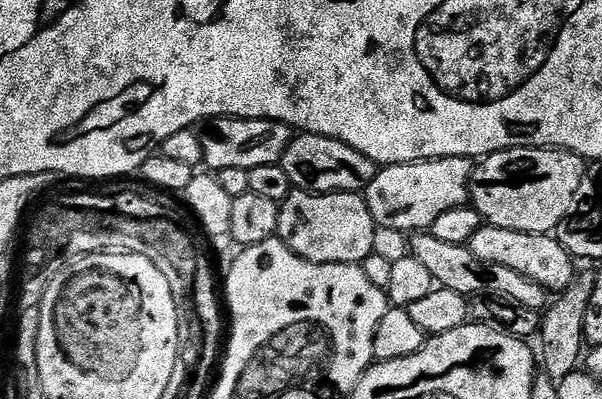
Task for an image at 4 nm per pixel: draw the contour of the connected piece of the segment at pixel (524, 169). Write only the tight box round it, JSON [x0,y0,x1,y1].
[468,148,586,236]

